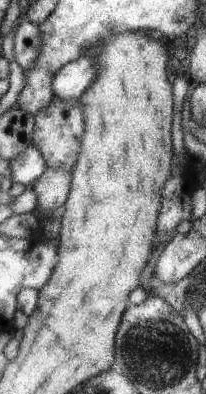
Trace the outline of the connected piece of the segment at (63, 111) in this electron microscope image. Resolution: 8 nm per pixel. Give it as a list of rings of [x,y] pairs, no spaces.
[[[52,98],[49,104],[43,106],[39,112],[34,114],[31,145],[37,148],[41,158],[45,160],[45,168],[72,172],[73,164],[77,160],[79,146],[81,146],[81,134],[83,134],[83,116],[81,116],[79,100]]]

